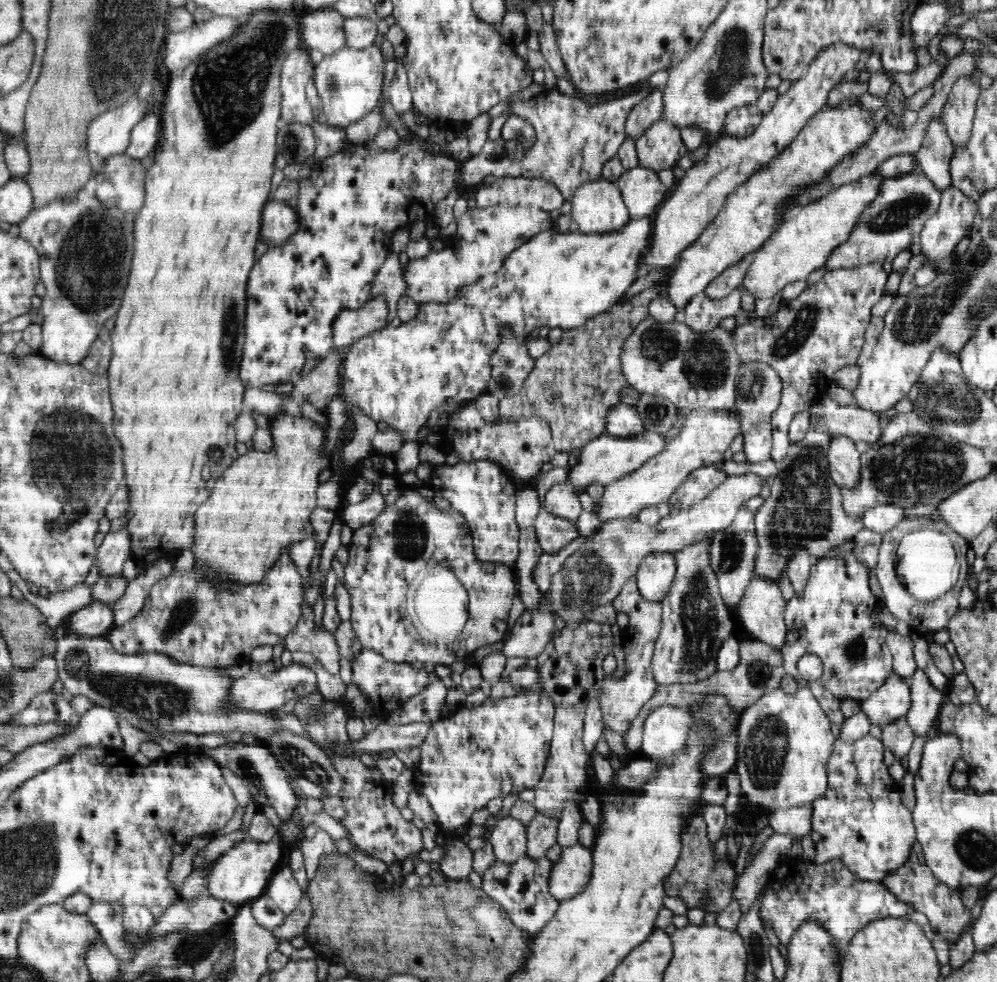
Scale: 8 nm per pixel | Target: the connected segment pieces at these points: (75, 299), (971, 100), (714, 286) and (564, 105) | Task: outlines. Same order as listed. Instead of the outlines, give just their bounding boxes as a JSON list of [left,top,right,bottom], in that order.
[[16,191,134,363],[940,75,980,145],[703,253,754,300],[462,84,654,201]]

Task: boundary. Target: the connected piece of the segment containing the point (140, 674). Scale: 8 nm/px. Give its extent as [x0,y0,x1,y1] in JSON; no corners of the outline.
[53,634,311,745]

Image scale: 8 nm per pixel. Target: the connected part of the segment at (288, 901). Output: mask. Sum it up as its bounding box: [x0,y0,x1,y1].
[266,867,306,915]

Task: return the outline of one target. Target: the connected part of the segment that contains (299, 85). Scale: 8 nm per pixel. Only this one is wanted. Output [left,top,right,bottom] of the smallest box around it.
[280,50,315,126]

